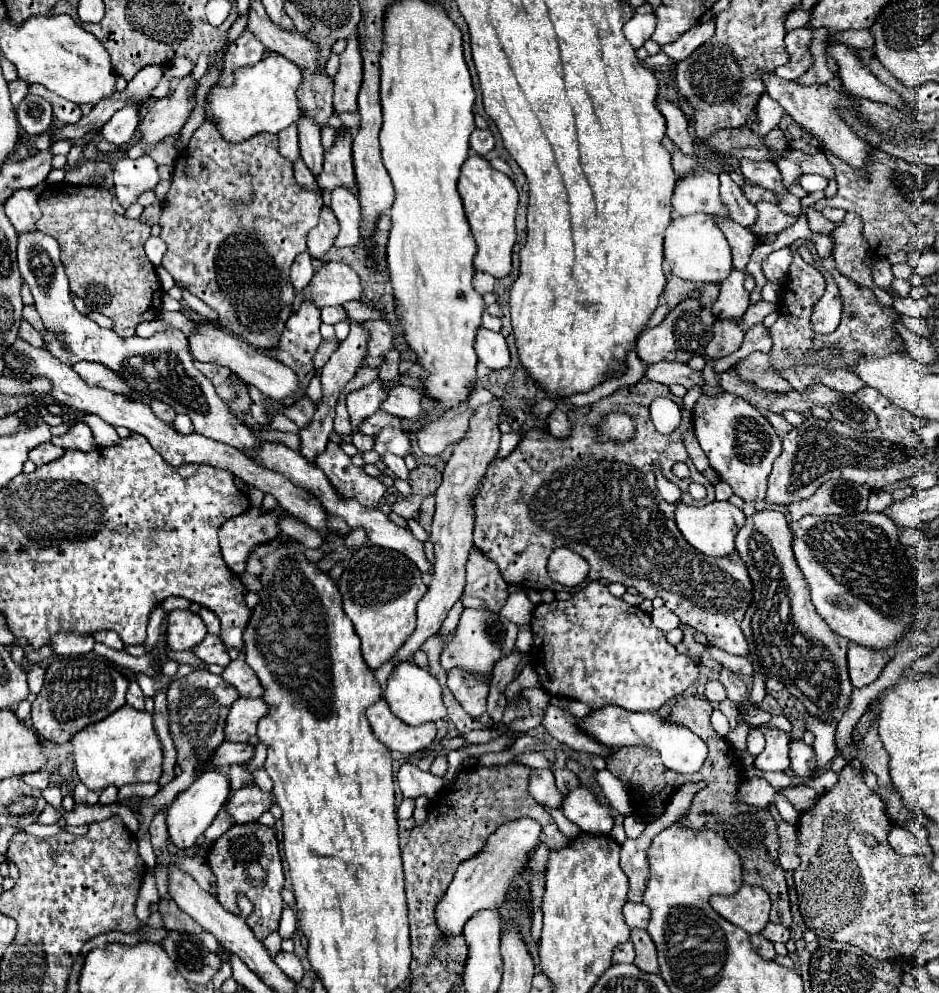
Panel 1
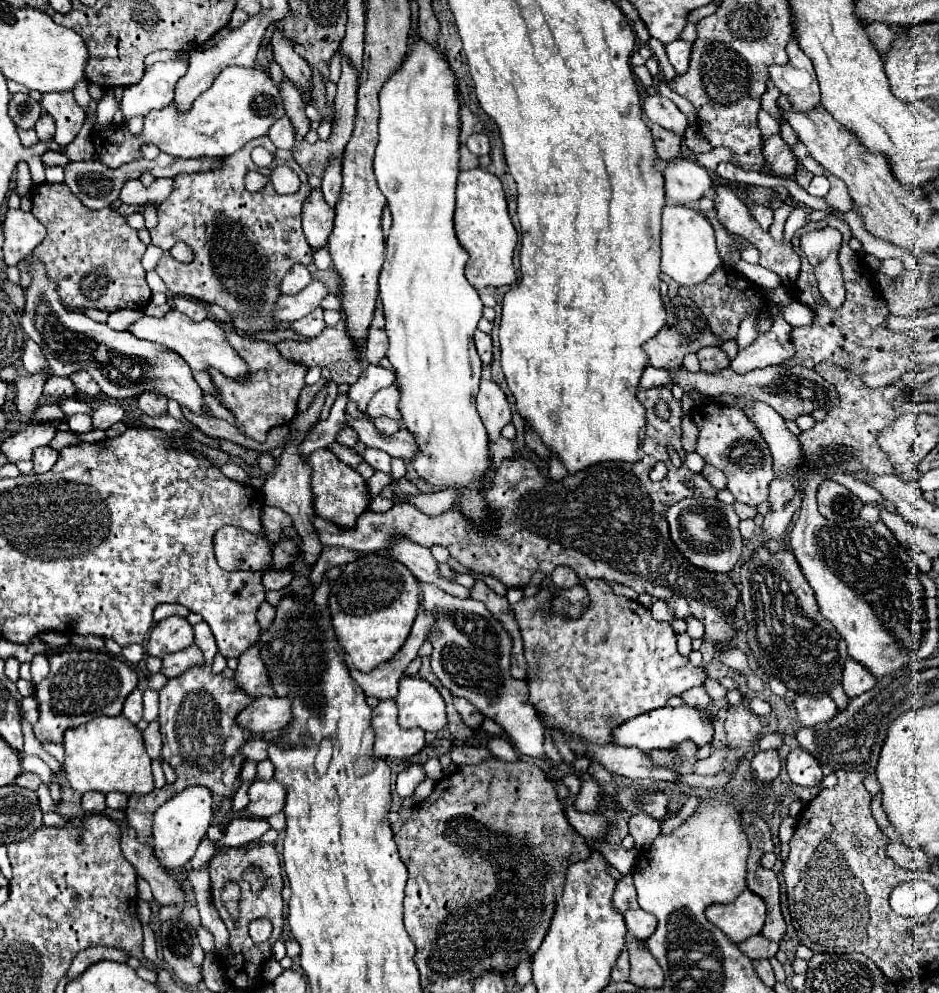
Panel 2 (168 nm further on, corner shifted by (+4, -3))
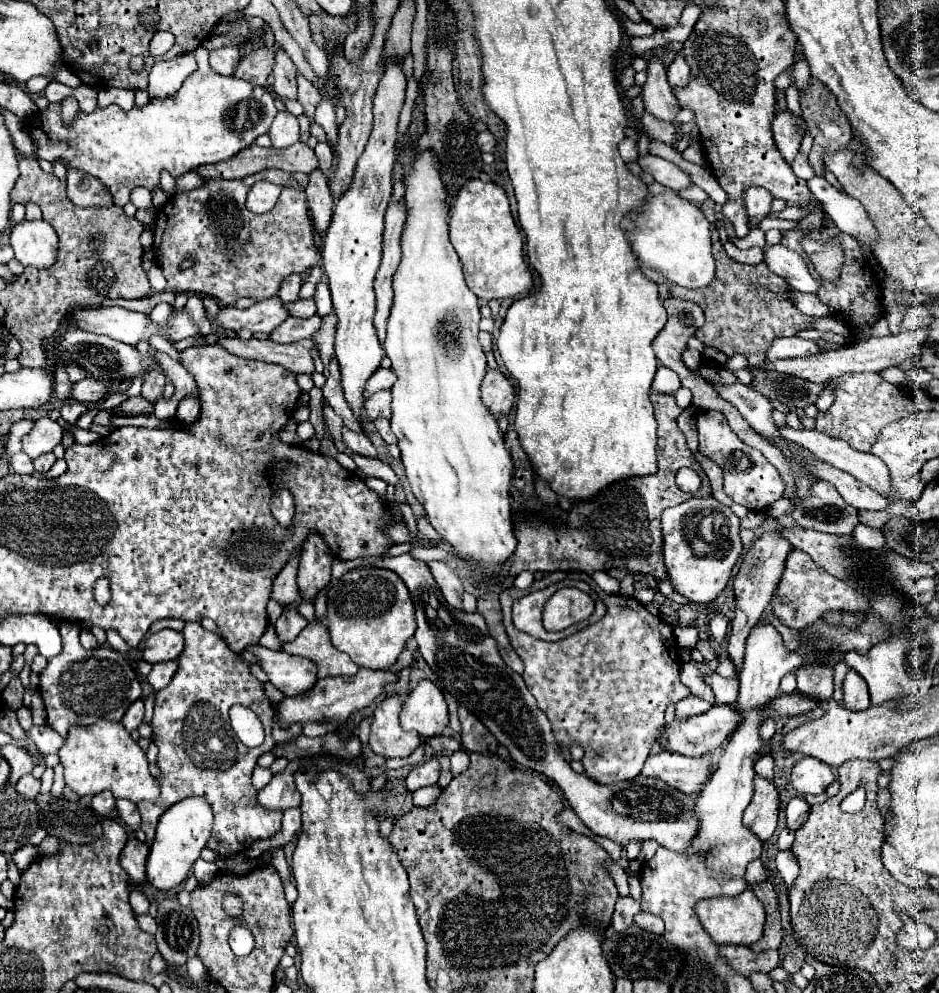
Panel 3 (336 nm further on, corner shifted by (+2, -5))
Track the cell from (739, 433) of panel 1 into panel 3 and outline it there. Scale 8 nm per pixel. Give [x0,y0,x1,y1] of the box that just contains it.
[696,411,784,511]

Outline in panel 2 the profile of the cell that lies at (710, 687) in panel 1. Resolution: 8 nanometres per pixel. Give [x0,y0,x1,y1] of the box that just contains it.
[682,687,710,709]

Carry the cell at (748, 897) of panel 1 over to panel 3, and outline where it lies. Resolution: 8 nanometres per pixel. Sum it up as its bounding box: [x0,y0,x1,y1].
[696,889,764,945]

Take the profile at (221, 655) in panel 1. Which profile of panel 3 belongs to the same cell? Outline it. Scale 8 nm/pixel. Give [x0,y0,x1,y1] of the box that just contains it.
[146,661,176,691]

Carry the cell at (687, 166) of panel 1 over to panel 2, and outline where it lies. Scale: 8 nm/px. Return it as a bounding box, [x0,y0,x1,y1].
[648,121,682,163]

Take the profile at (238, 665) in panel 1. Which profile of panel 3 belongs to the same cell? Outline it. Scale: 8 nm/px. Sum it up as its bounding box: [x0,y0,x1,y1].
[246,645,316,695]

